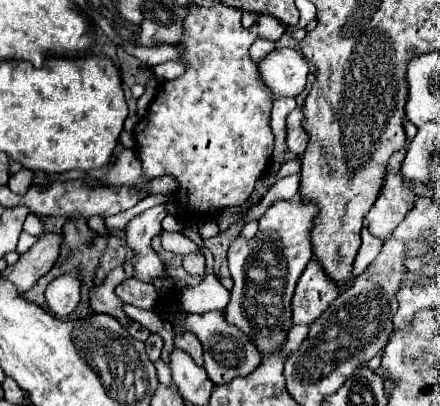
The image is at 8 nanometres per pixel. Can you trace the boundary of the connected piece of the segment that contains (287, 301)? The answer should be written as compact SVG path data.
M277 200L263 214L263 218L259 218L259 240L235 238L229 248L229 272L235 284L231 290L231 300L225 308L225 318L229 324L237 326L249 336L263 358L281 350L281 346L287 342L289 328L293 326L291 300L297 280L313 256L309 230L315 212L317 208L313 204L305 204L301 200Z

